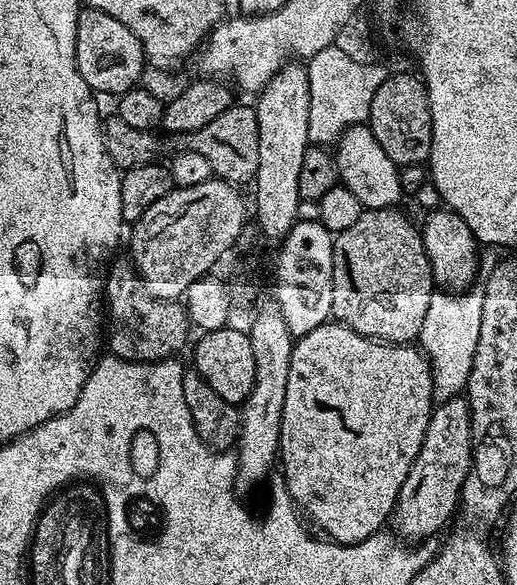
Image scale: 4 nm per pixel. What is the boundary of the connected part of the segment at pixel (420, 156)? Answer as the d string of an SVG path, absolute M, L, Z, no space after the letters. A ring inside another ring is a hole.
M414 71L391 74L387 81L382 82L373 95L366 123L373 138L381 142L381 150L385 150L395 164L422 165L430 157L433 142L431 103L426 84Z

